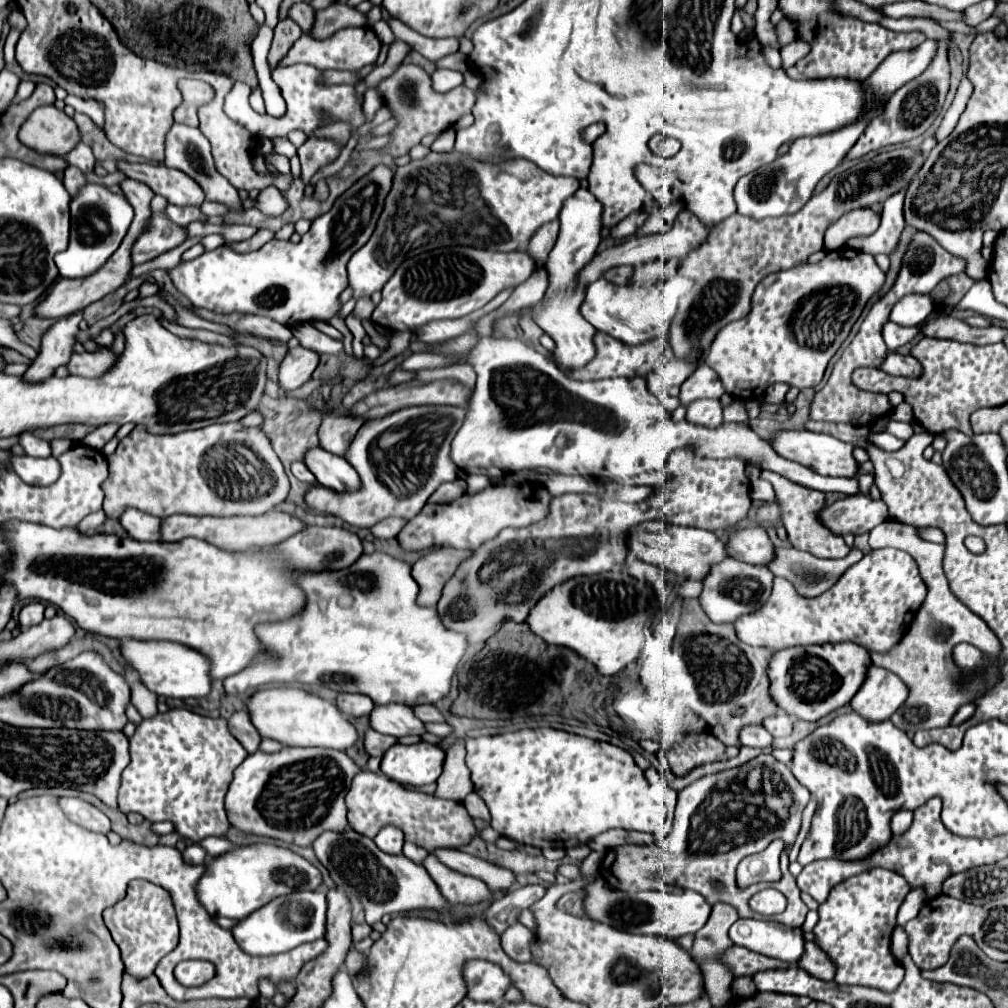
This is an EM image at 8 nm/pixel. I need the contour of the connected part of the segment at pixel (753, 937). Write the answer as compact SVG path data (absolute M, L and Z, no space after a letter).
M738 919L733 923L731 941L749 951L781 959L787 963L797 963L803 955L803 931L785 927L775 921L757 919Z

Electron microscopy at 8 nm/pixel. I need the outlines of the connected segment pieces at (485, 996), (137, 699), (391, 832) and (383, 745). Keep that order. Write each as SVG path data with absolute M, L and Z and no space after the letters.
M465 961L463 977L467 983L467 997L477 1001L499 1001L511 985L503 969L489 961Z
M137 681L131 689L131 703L141 713L143 719L149 719L149 717L157 715L157 695L147 691L141 681Z
M389 825L389 827L385 827L385 829L379 831L379 835L375 837L375 845L381 851L389 853L389 855L401 855L401 849L403 849L403 833L397 827Z
M367 729L365 735L363 735L363 747L365 747L365 753L371 755L371 757L383 757L383 753L395 743L397 739L395 737L389 737L389 735L381 735L373 729Z

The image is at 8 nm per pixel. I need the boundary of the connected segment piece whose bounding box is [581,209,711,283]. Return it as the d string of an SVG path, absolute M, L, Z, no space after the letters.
M683 209L677 215L671 231L645 235L645 237L631 237L621 245L615 245L611 249L605 249L603 253L597 253L593 257L593 261L581 271L581 281L593 283L593 281L601 279L605 269L611 269L611 267L617 267L617 265L639 265L639 263L647 263L647 261L653 261L653 259L665 261L665 259L673 259L673 257L685 257L689 251L697 249L705 241L705 235L709 235L709 229L711 227L703 225L695 215L691 215L687 209Z

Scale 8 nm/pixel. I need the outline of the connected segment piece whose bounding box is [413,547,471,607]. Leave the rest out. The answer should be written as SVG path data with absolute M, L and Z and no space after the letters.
M433 549L429 555L421 557L413 565L413 579L419 585L417 605L419 607L435 607L445 583L453 577L453 571L461 565L461 559L467 559L471 551L459 549Z

